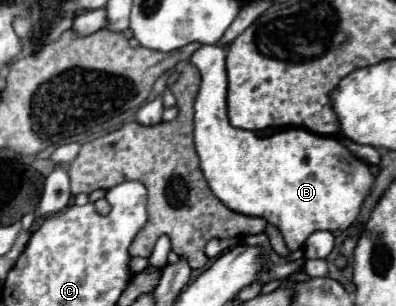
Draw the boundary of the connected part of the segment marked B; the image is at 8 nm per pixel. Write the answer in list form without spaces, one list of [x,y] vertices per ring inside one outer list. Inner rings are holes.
[[[202,44],[192,56],[194,64],[202,74],[200,92],[196,98],[194,116],[194,142],[200,156],[200,168],[212,188],[212,192],[234,212],[246,216],[262,216],[270,224],[278,226],[284,234],[286,246],[300,250],[306,238],[316,230],[346,230],[358,216],[364,198],[368,196],[374,176],[370,168],[354,158],[348,148],[344,148],[332,136],[310,134],[304,128],[286,128],[272,132],[270,136],[258,136],[252,130],[234,128],[226,116],[226,50],[218,44]]]

